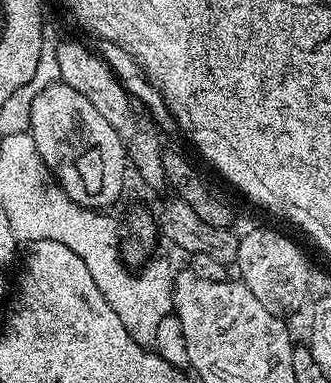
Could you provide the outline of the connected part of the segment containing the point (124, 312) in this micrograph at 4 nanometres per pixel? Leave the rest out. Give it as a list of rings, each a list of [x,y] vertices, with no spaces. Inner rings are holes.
[[[70,199],[65,205],[65,217],[59,219],[57,237],[59,245],[67,245],[71,253],[83,257],[83,265],[87,265],[91,277],[95,277],[95,285],[99,285],[99,293],[107,297],[107,305],[115,309],[119,321],[131,333],[131,337],[139,344],[151,345],[155,341],[159,321],[167,317],[173,310],[173,280],[175,270],[165,259],[153,257],[144,264],[138,275],[132,275],[123,258],[123,227],[117,224],[113,213],[102,213],[97,209],[86,209]]]

